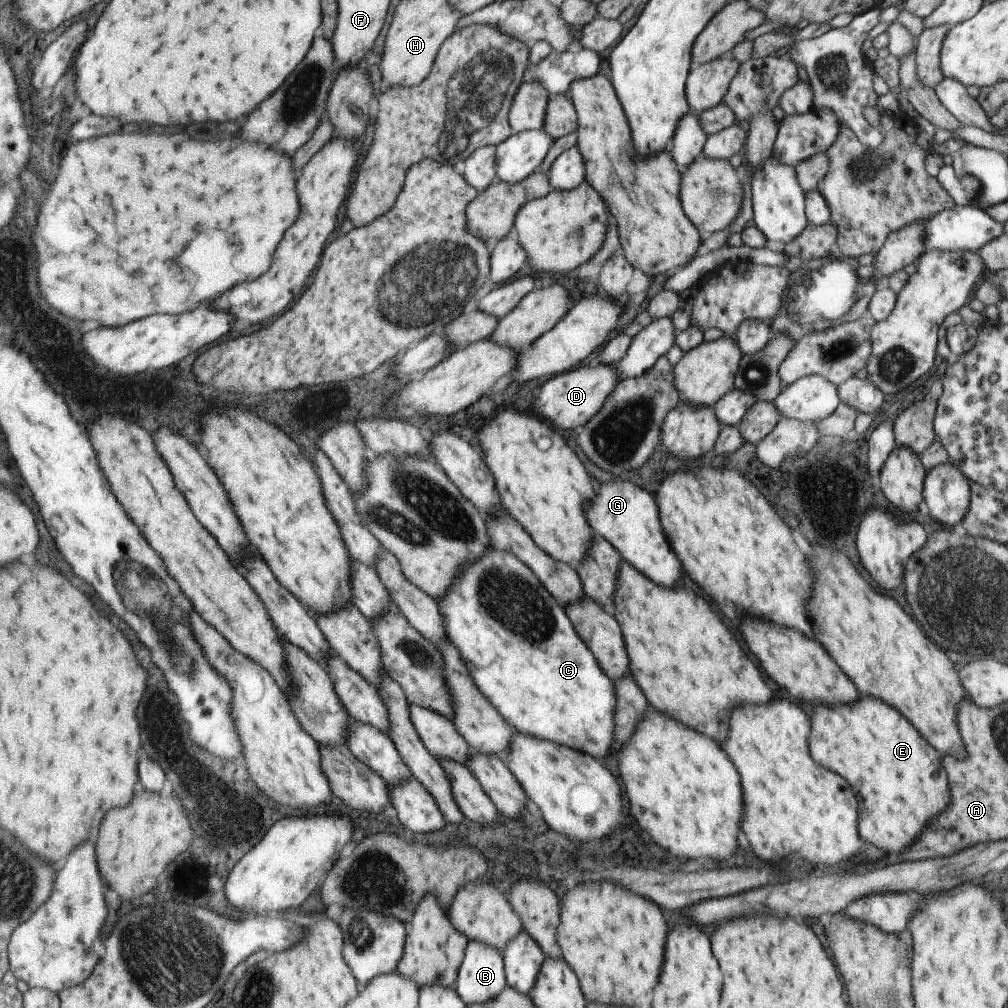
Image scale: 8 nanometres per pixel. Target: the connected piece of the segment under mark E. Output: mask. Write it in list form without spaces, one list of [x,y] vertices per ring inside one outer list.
[[[857,698],[855,702],[851,704],[835,704],[835,706],[825,706],[825,704],[817,704],[813,708],[813,734],[809,734],[809,750],[813,750],[813,758],[817,758],[817,762],[821,762],[823,766],[829,766],[829,770],[837,770],[837,774],[841,774],[841,778],[851,786],[853,794],[855,794],[855,800],[857,800],[857,830],[859,830],[859,836],[863,840],[867,840],[869,844],[875,844],[877,848],[883,848],[887,854],[893,854],[893,852],[899,852],[897,848],[899,846],[909,846],[911,840],[917,838],[917,834],[921,832],[921,828],[935,816],[939,814],[947,802],[949,802],[949,788],[947,788],[947,776],[939,764],[939,756],[937,752],[919,736],[919,732],[891,706],[887,706],[885,702],[877,700],[877,698]]]

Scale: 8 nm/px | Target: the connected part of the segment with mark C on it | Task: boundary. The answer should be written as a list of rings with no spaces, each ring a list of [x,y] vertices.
[[[491,546],[484,552],[482,557],[460,566],[460,573],[439,602],[444,616],[448,640],[460,650],[461,656],[467,663],[469,670],[472,671],[472,677],[477,686],[480,687],[481,692],[493,703],[493,706],[497,707],[497,710],[504,715],[504,719],[509,722],[516,732],[561,743],[571,747],[573,750],[577,749],[582,753],[593,755],[593,758],[599,760],[601,760],[601,756],[607,754],[609,744],[614,742],[613,708],[615,708],[615,693],[612,682],[608,675],[603,674],[603,671],[597,668],[591,651],[575,634],[568,616],[565,616],[565,607],[560,602],[557,602],[554,594],[550,593],[550,590],[541,582],[537,573],[530,566],[527,566],[525,562],[517,558],[513,551],[499,550]]]

